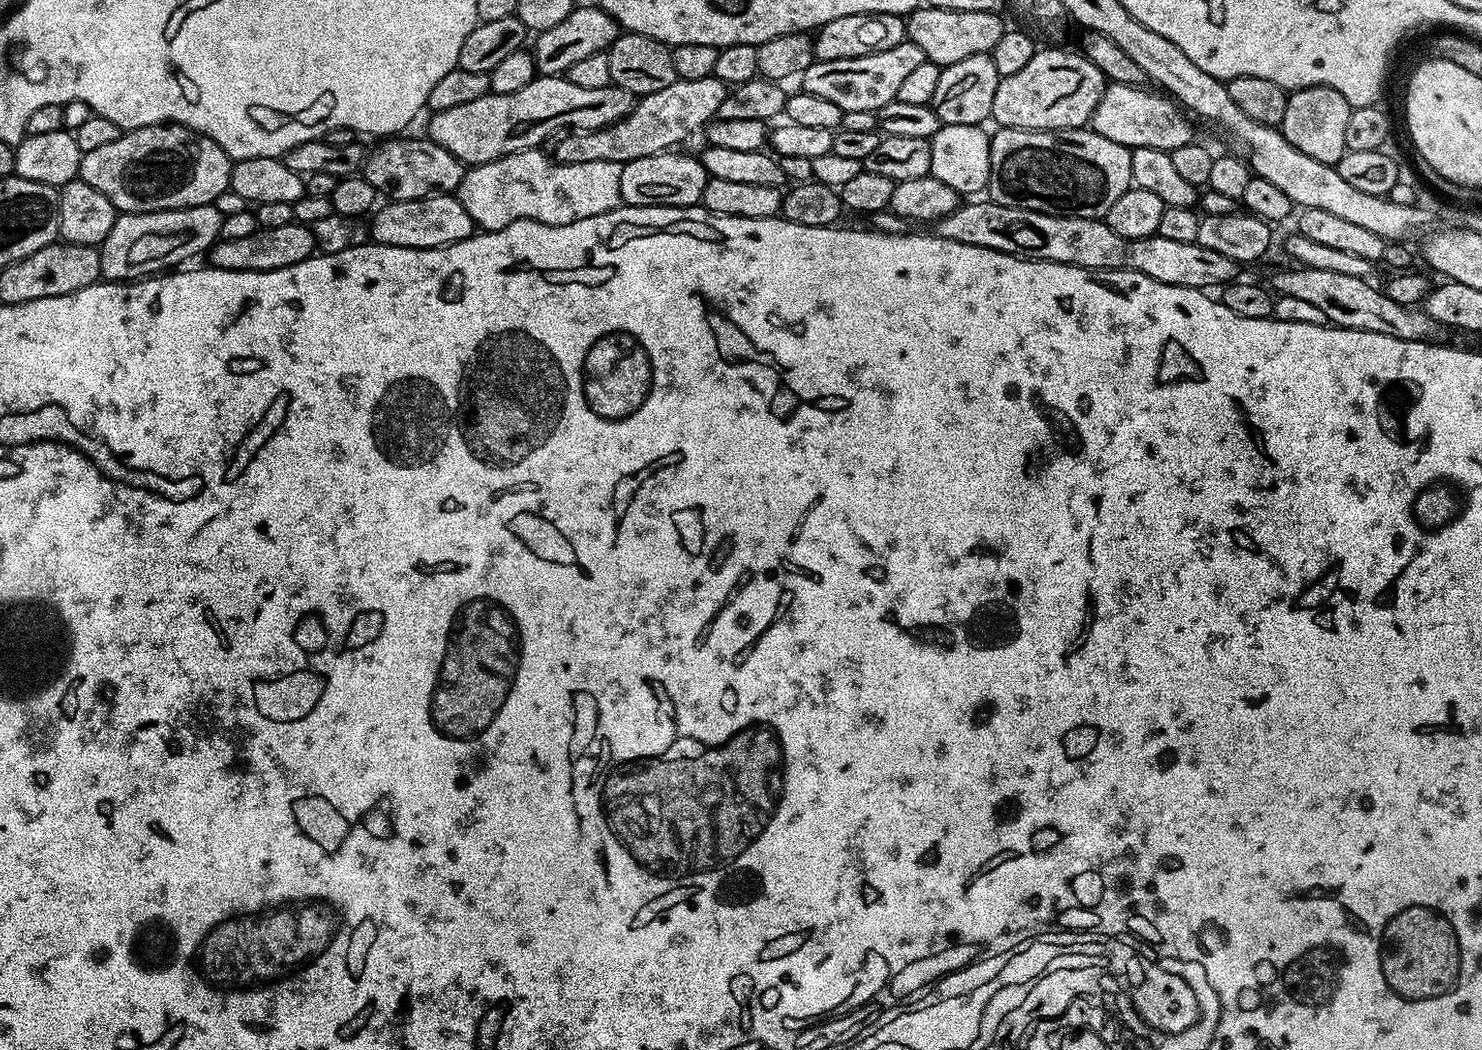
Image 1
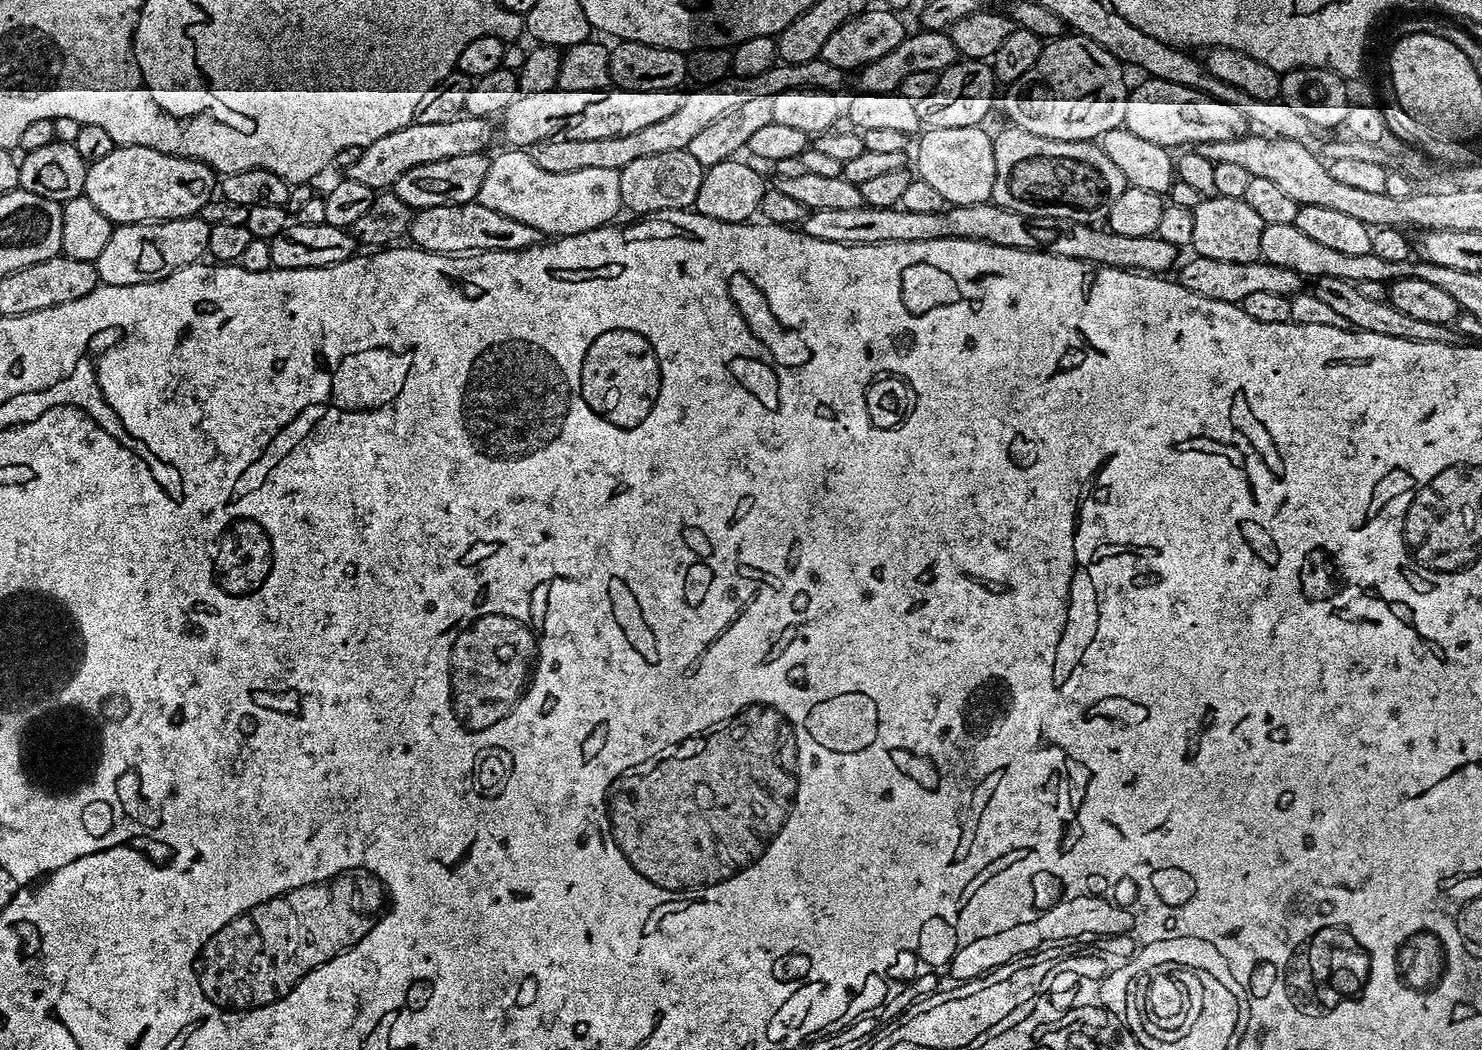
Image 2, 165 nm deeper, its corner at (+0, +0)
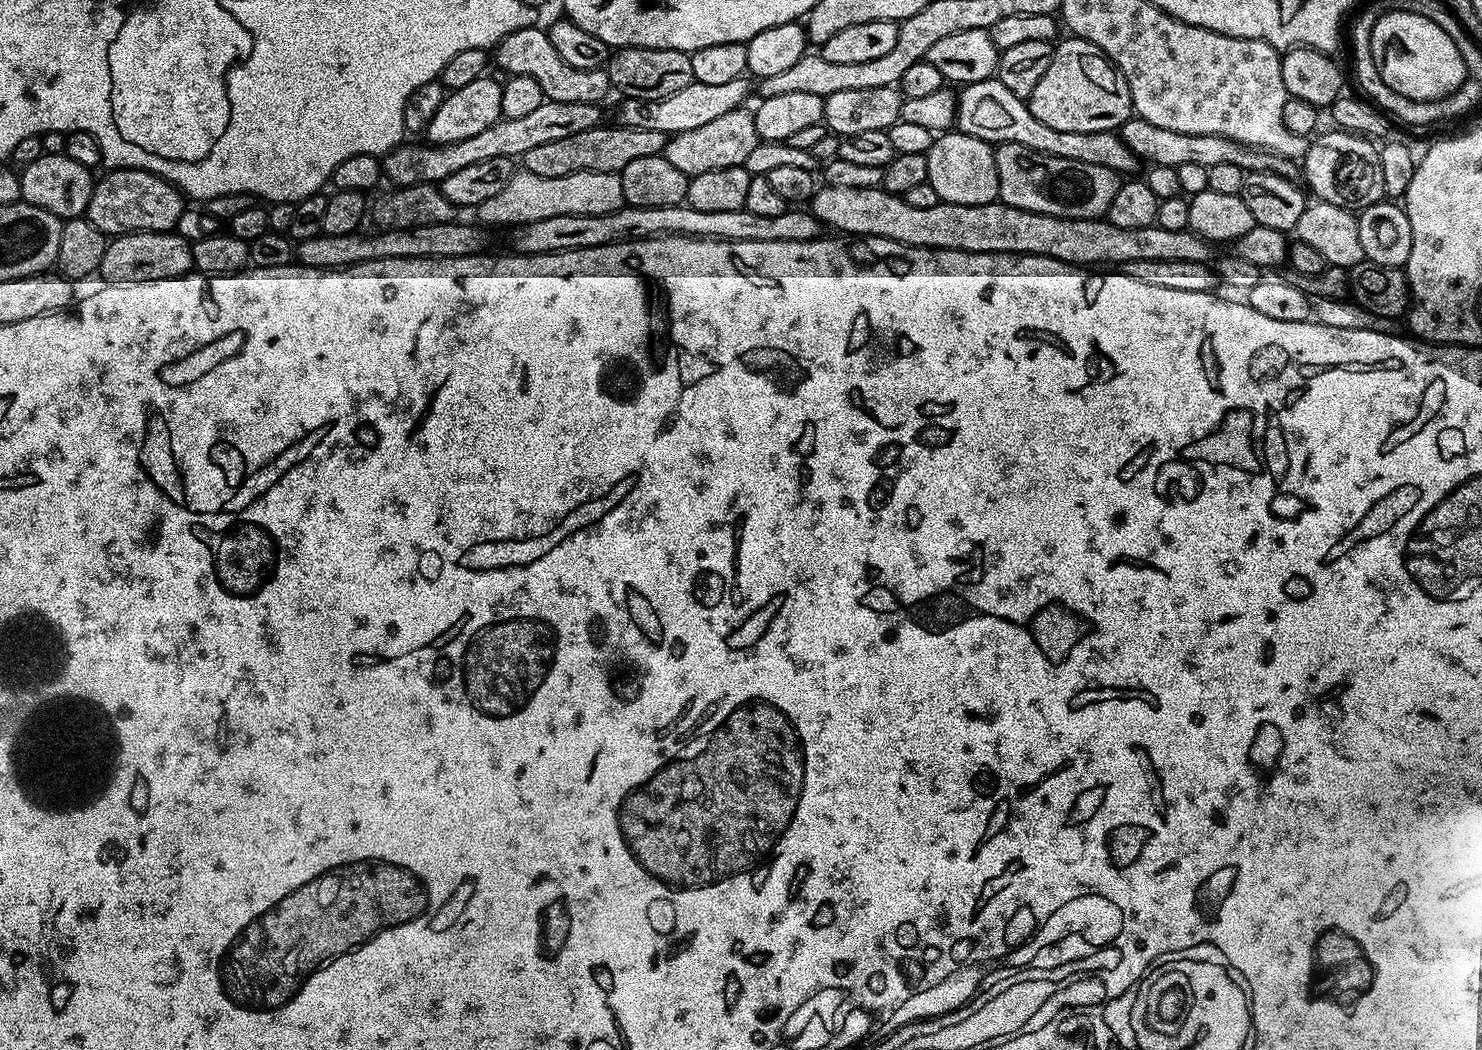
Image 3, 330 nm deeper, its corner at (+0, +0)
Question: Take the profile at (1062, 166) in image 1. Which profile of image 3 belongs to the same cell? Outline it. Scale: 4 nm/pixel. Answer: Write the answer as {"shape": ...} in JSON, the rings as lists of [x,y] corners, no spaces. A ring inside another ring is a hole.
{"shape":[[[998,144],[996,169],[998,170],[999,203],[1009,204],[1018,210],[1030,210],[1038,214],[1050,214],[1058,218],[1101,219],[1107,213],[1114,194],[1120,189],[1117,173],[1106,170],[1106,166],[1093,166],[1090,162],[1074,162],[1074,158],[1054,158],[1038,150],[1030,150],[1021,144]]]}

